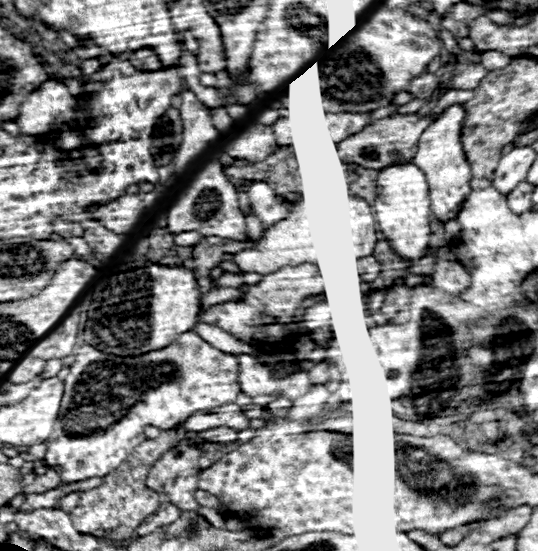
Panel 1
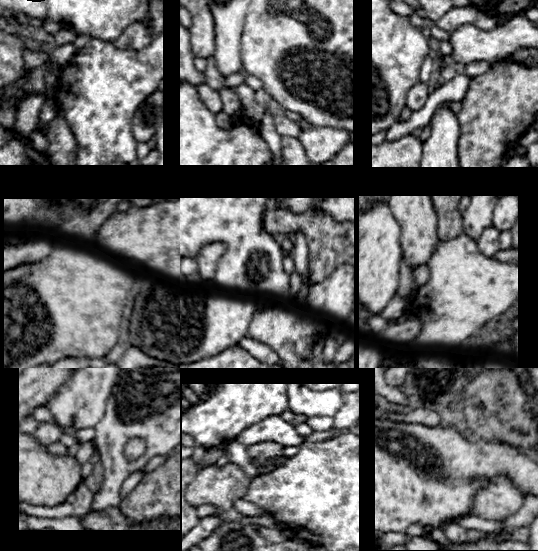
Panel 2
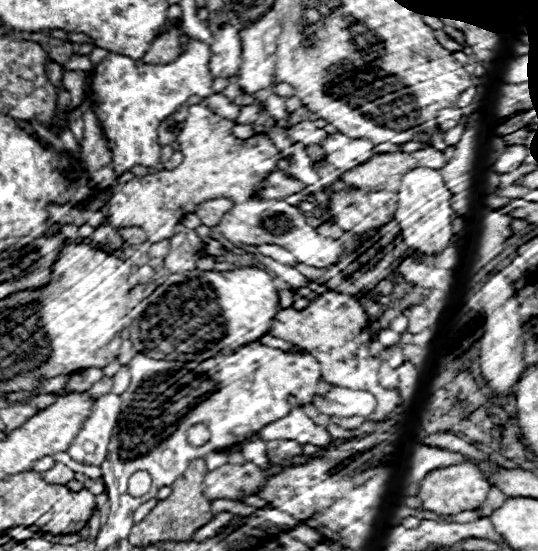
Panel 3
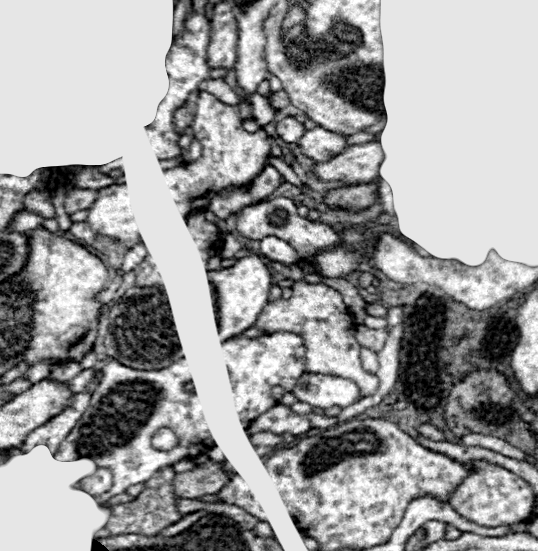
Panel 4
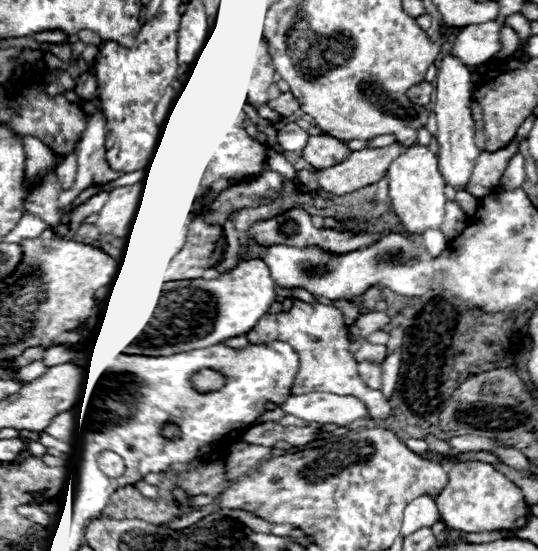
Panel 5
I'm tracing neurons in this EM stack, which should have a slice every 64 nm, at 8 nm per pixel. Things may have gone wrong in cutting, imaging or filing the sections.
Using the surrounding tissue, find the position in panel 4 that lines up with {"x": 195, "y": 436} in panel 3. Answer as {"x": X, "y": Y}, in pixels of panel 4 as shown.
{"x": 162, "y": 439}

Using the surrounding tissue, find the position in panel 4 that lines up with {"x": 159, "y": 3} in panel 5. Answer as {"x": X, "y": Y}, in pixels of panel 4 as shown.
{"x": 183, "y": 13}

